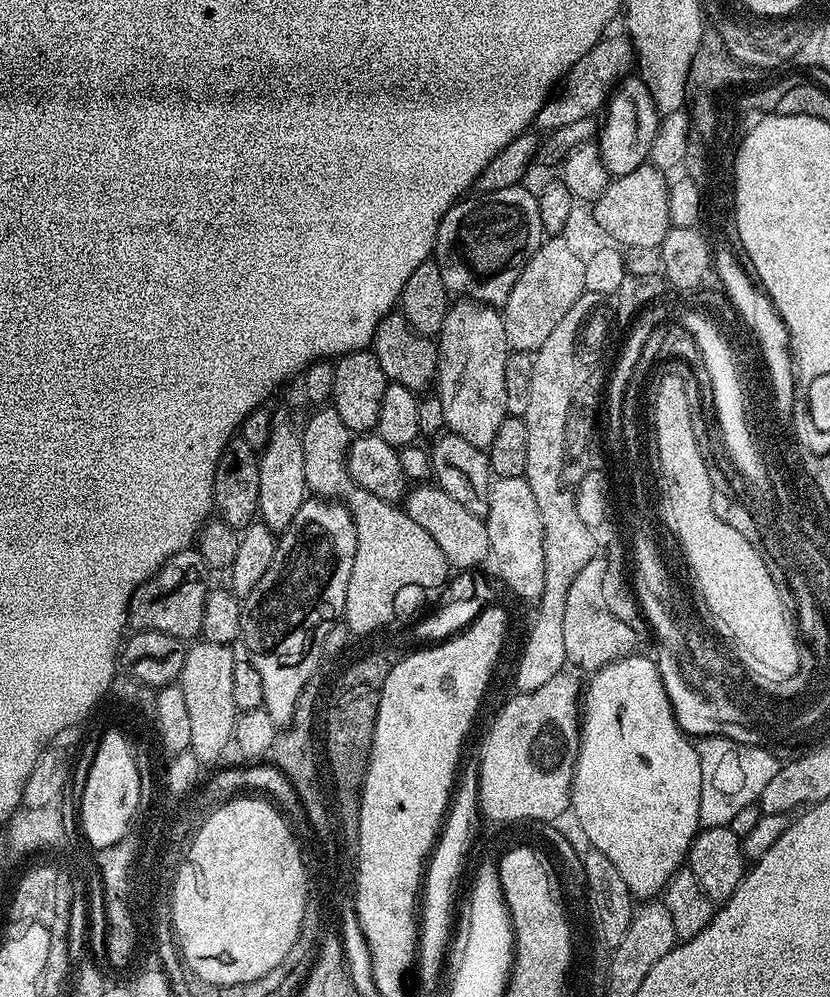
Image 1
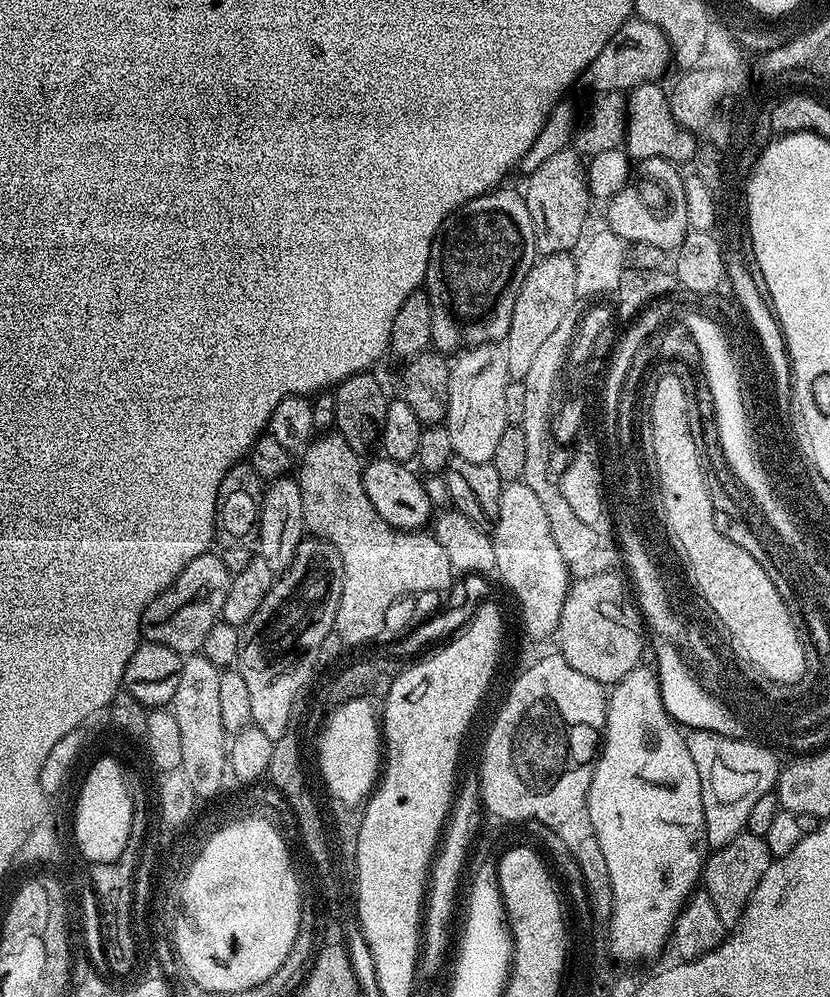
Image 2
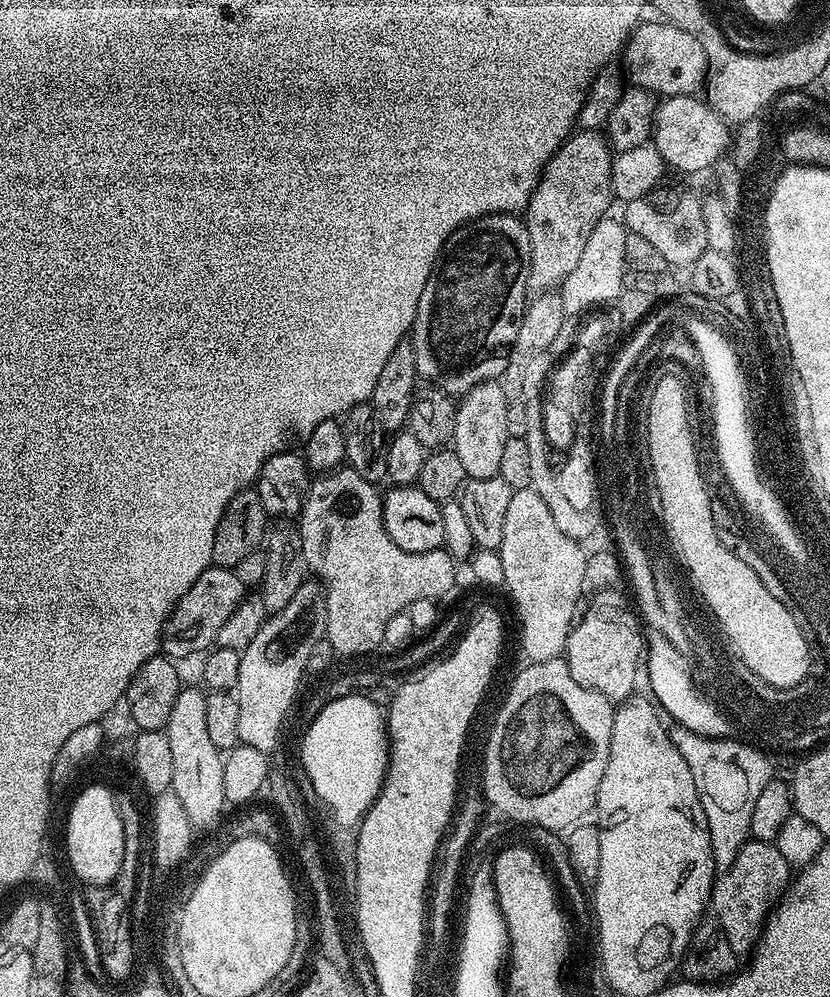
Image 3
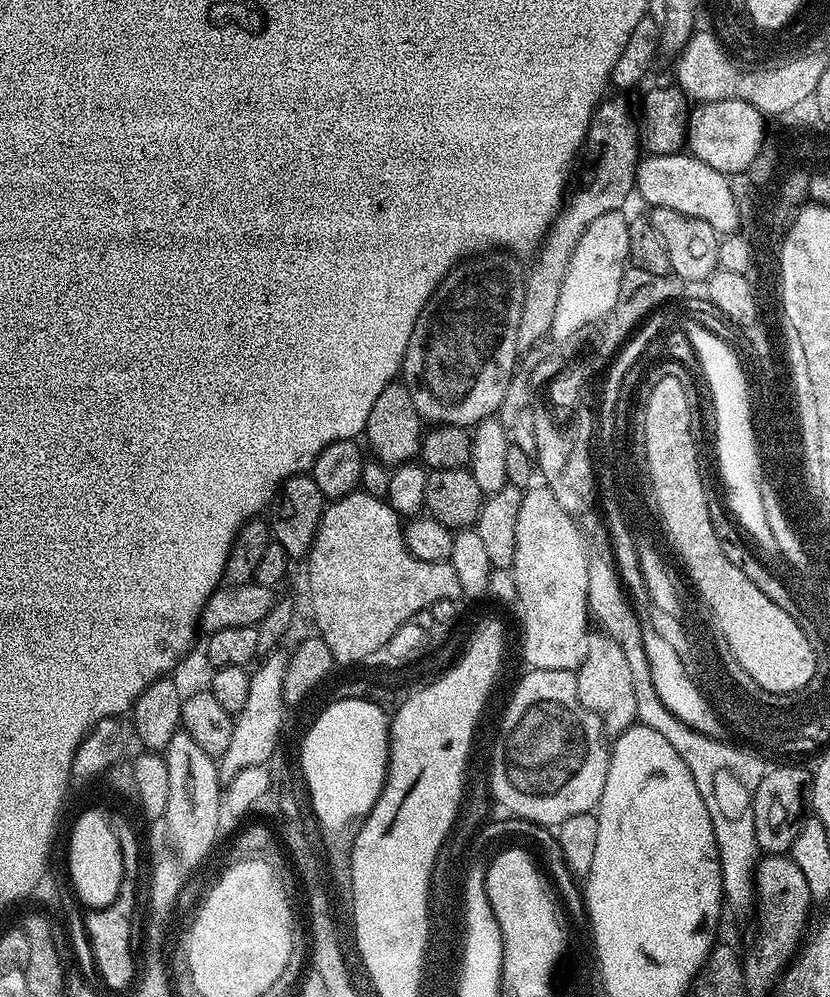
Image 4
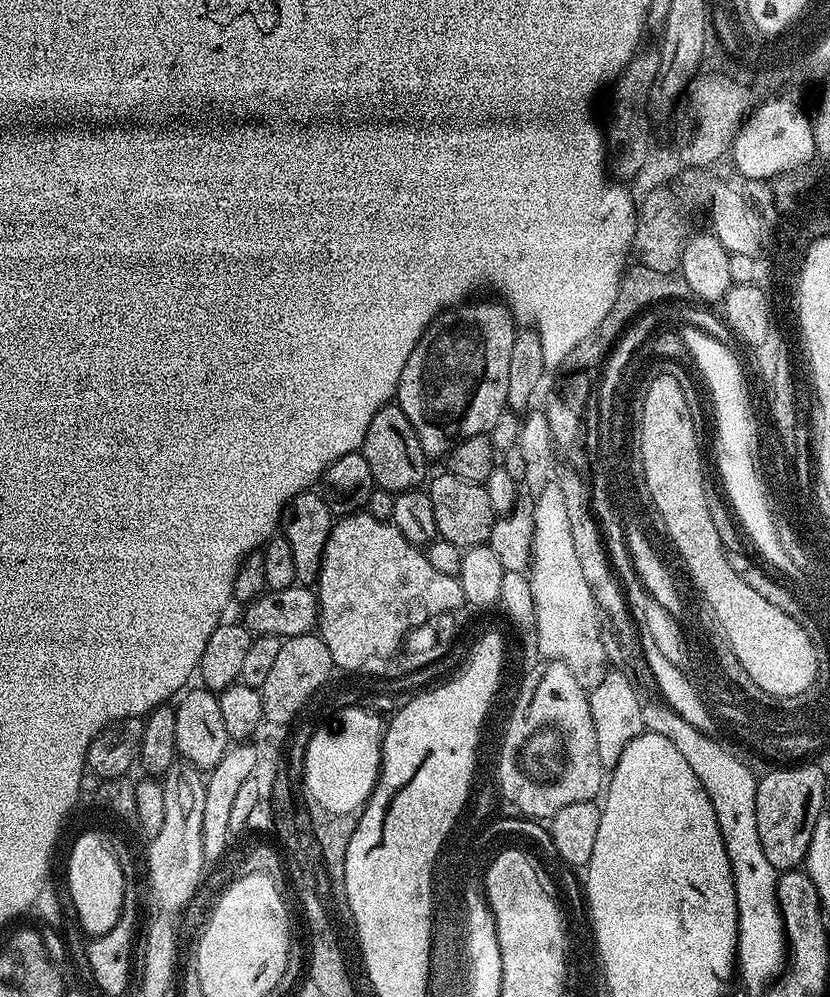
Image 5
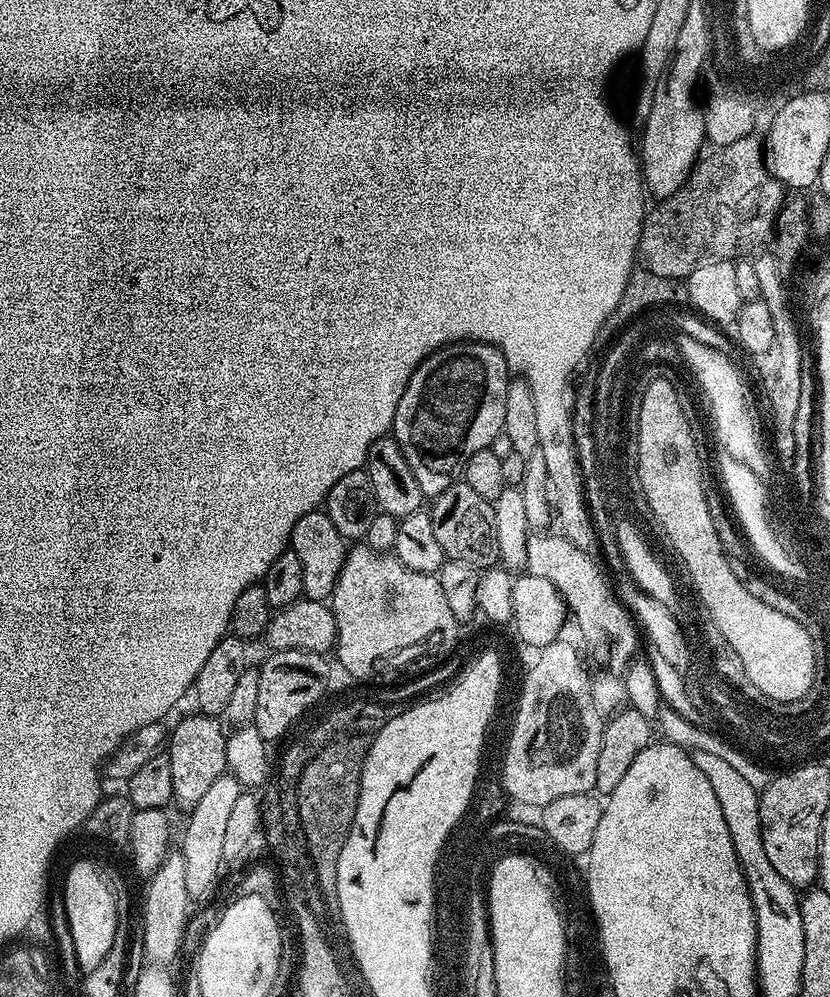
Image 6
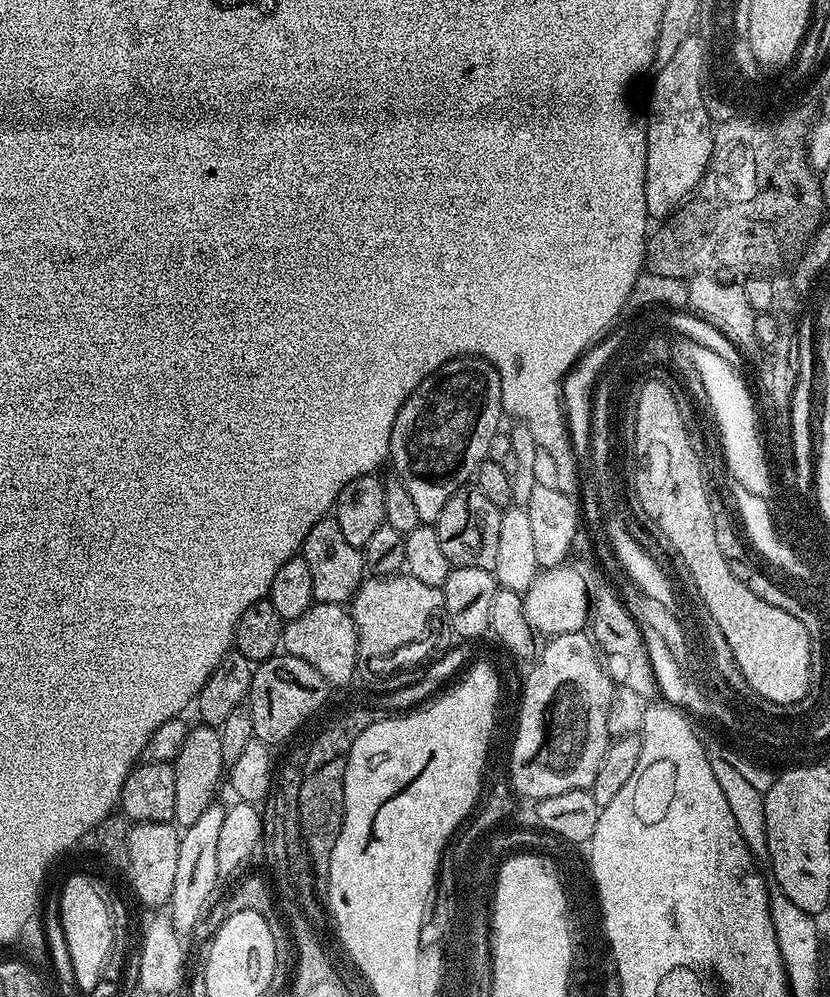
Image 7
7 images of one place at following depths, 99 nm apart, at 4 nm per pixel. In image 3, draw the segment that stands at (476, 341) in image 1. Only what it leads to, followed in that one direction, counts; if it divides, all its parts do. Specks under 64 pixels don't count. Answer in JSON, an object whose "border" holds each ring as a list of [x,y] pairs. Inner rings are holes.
{"border":[[[485,380],[459,397],[455,405],[456,421],[450,440],[458,459],[462,461],[465,477],[477,480],[500,475],[502,450],[509,438],[506,430],[508,406],[509,402],[502,392],[502,386],[496,380]]]}

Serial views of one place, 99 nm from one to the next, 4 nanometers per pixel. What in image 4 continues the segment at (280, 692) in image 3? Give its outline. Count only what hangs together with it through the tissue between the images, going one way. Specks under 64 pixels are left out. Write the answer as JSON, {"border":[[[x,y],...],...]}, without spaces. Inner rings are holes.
{"border":[[[277,650],[269,652],[255,665],[250,675],[250,698],[246,698],[246,706],[235,713],[230,746],[226,746],[226,754],[219,757],[218,767],[221,781],[227,782],[238,774],[238,770],[246,770],[246,766],[267,765],[273,753],[276,738],[276,728],[280,721],[280,704],[283,694],[283,679],[286,678],[288,666],[287,655]]]}

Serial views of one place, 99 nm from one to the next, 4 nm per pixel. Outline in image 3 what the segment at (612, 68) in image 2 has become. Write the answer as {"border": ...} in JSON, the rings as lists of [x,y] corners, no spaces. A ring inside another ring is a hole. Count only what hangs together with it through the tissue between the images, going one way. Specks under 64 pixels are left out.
{"border":[[[660,18],[655,19],[645,19],[637,24],[624,43],[622,71],[627,83],[645,88],[660,98],[699,93],[705,87],[708,74],[707,58],[699,38],[677,24],[669,24]]]}

